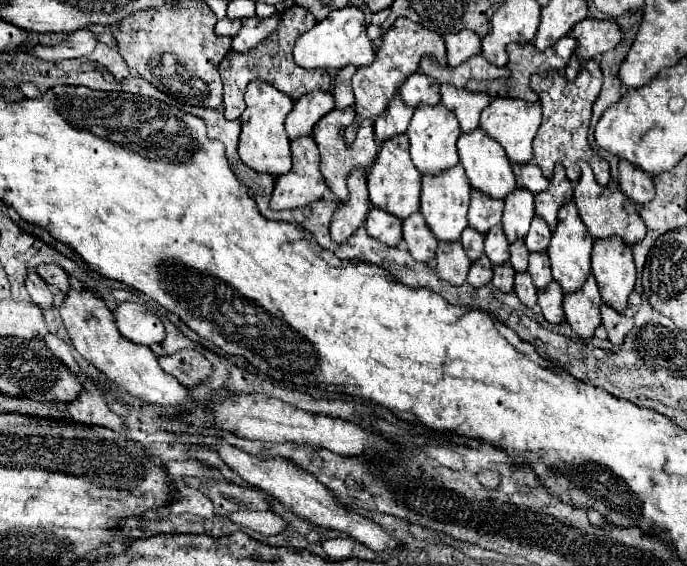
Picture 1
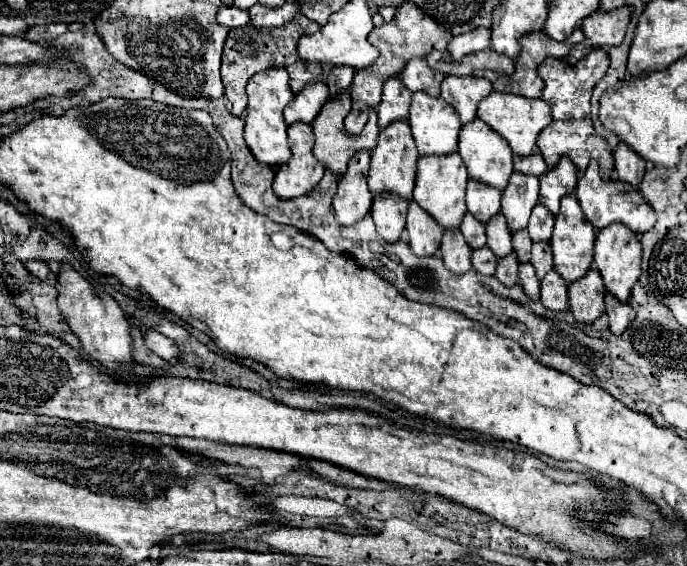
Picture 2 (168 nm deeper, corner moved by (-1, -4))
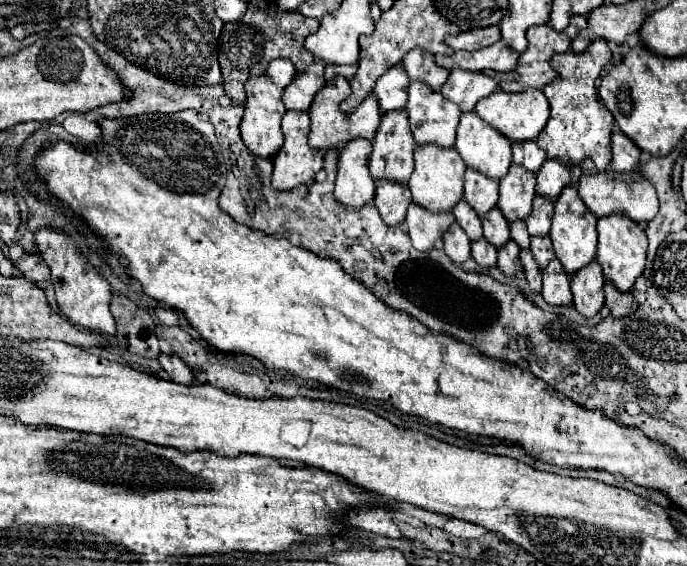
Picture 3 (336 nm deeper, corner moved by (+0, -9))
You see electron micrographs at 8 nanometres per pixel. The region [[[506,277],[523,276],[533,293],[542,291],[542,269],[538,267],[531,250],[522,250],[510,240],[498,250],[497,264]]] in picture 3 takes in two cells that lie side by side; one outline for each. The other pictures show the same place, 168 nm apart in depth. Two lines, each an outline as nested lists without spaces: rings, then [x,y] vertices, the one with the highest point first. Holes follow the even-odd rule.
[[[510,240],[498,250],[497,264],[501,273],[506,277],[518,277],[523,275],[519,254],[522,249],[515,241]]]
[[[531,250],[520,251],[519,260],[522,266],[522,276],[526,278],[529,290],[533,293],[540,293],[542,291],[542,269],[538,267]]]

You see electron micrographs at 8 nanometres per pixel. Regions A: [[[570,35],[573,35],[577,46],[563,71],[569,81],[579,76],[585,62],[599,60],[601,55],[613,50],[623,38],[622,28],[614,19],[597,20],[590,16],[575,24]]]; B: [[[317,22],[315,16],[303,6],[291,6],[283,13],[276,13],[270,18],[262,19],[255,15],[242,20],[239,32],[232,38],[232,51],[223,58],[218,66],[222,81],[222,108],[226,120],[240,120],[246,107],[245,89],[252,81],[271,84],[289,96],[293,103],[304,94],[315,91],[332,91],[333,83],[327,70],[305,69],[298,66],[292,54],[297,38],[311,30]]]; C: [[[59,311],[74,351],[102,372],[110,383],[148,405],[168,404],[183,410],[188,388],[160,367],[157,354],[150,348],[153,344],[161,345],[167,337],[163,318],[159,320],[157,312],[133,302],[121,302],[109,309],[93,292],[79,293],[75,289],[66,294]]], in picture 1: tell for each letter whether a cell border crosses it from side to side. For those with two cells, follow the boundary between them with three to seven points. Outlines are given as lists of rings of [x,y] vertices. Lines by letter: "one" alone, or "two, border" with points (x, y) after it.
A: one
B: two, border (280, 14), (275, 29), (260, 43), (246, 52), (232, 51)
C: two, border (112, 309), (111, 315), (115, 327), (123, 335), (136, 343), (149, 346)

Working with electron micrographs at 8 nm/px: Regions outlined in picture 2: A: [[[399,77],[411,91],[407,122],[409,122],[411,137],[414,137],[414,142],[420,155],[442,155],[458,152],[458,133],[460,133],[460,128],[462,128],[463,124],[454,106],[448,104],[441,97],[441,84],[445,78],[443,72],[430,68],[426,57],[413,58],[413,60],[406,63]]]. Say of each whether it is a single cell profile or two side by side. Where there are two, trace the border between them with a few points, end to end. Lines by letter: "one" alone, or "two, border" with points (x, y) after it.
A: two, border (411, 93), (415, 90), (421, 90), (429, 95), (440, 97)

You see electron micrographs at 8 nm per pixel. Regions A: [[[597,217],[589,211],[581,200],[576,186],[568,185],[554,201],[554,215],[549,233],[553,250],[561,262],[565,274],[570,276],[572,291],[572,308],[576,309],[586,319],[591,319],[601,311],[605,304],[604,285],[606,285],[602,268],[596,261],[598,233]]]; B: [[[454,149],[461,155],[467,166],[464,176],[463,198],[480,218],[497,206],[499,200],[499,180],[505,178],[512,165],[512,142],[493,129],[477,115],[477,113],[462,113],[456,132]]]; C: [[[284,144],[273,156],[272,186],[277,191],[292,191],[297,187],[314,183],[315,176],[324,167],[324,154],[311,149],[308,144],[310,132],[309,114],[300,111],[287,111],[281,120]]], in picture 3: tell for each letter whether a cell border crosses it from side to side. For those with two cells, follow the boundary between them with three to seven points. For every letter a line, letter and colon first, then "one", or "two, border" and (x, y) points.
A: two, border (595, 260), (591, 260), (570, 276)
B: two, border (468, 168), (477, 170), (498, 182)
C: one

